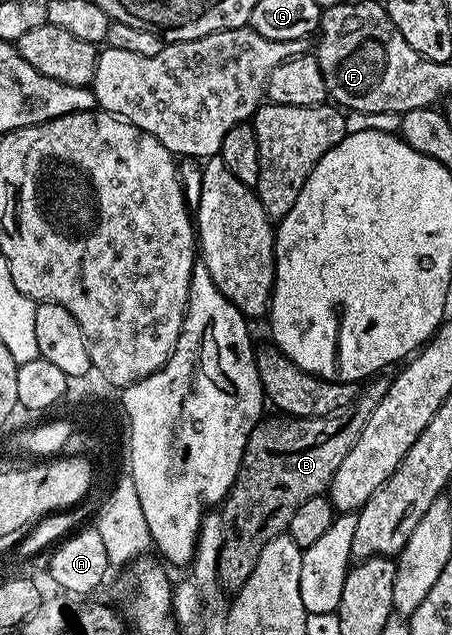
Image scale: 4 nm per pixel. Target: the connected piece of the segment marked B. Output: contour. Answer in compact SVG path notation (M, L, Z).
M375 376L359 389L356 400L340 412L315 418L263 417L248 436L242 463L230 495L221 503L224 520L224 544L220 548L218 580L223 591L237 592L252 576L252 568L268 540L285 534L296 508L312 496L326 494L336 468L360 440L368 416L384 400L390 378Z

